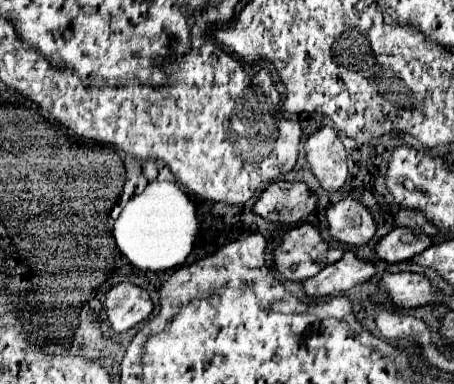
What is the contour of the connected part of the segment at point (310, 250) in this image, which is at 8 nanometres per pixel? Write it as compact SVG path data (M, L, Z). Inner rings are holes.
M300 224L282 236L272 262L286 280L306 280L316 276L324 266L340 260L342 254L342 248L322 240L316 226Z

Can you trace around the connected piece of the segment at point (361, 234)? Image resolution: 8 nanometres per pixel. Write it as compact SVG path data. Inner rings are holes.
M344 198L326 210L330 236L336 242L362 246L368 244L376 232L376 224L366 206L352 198Z

